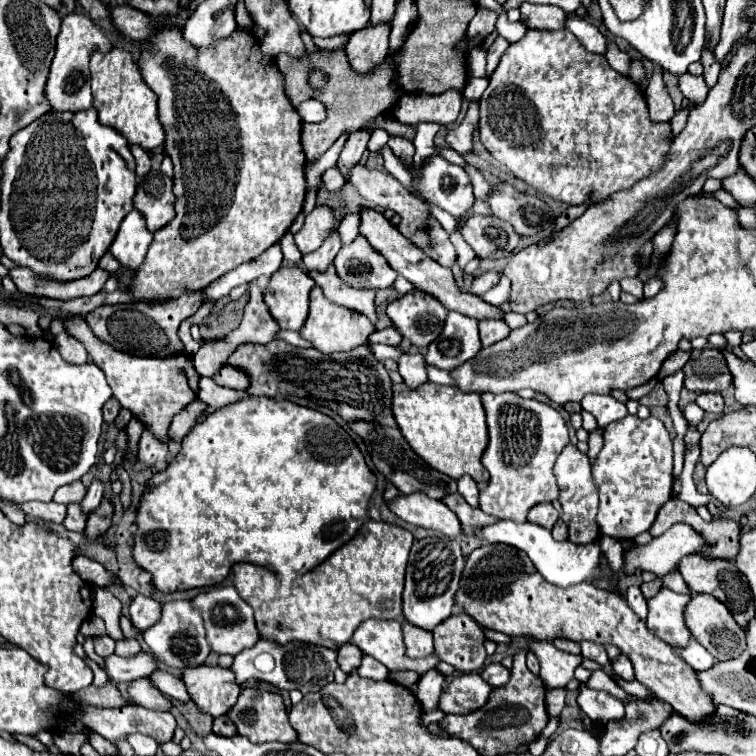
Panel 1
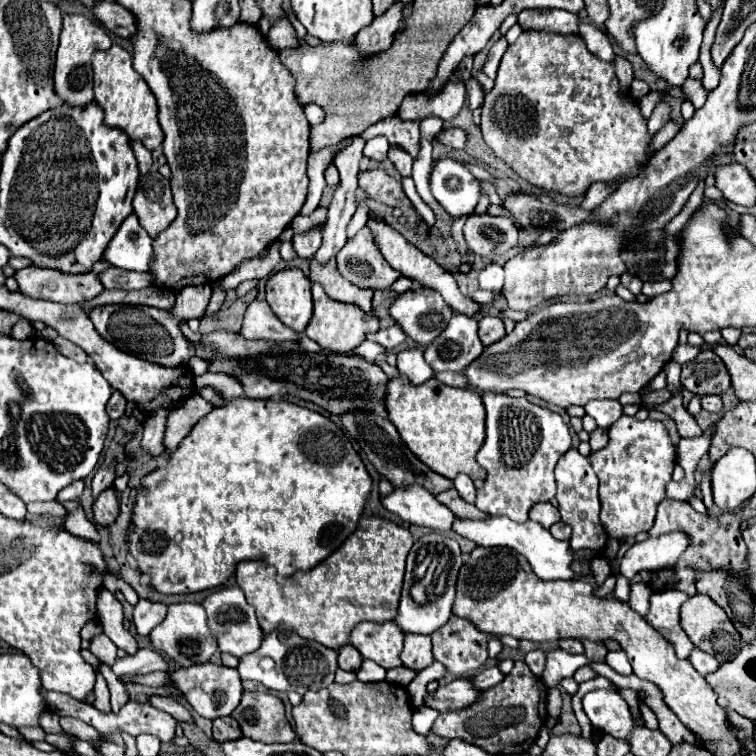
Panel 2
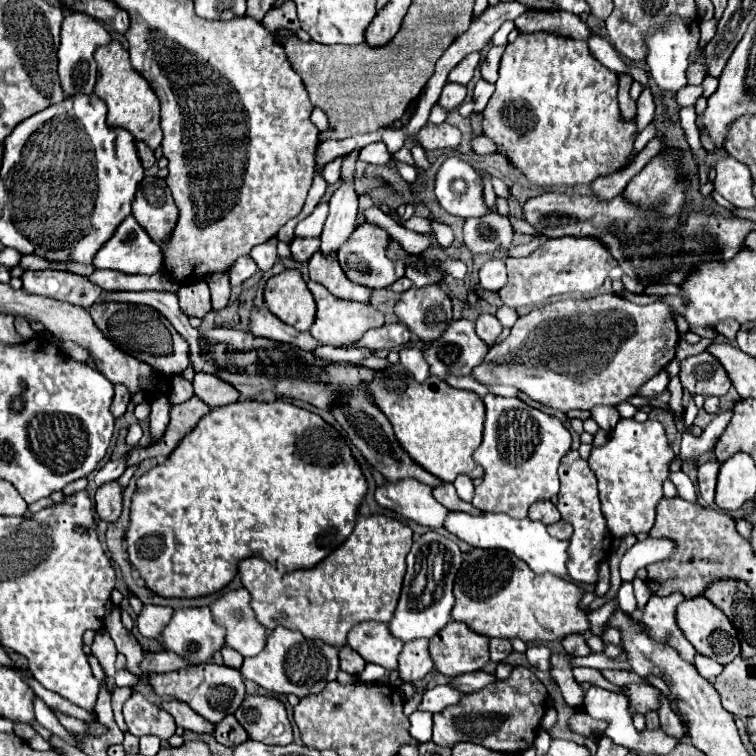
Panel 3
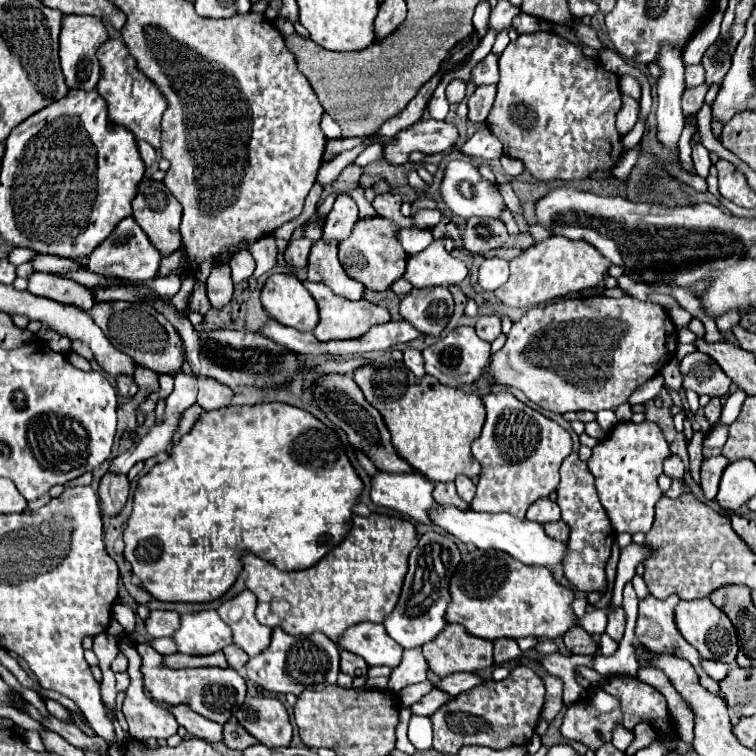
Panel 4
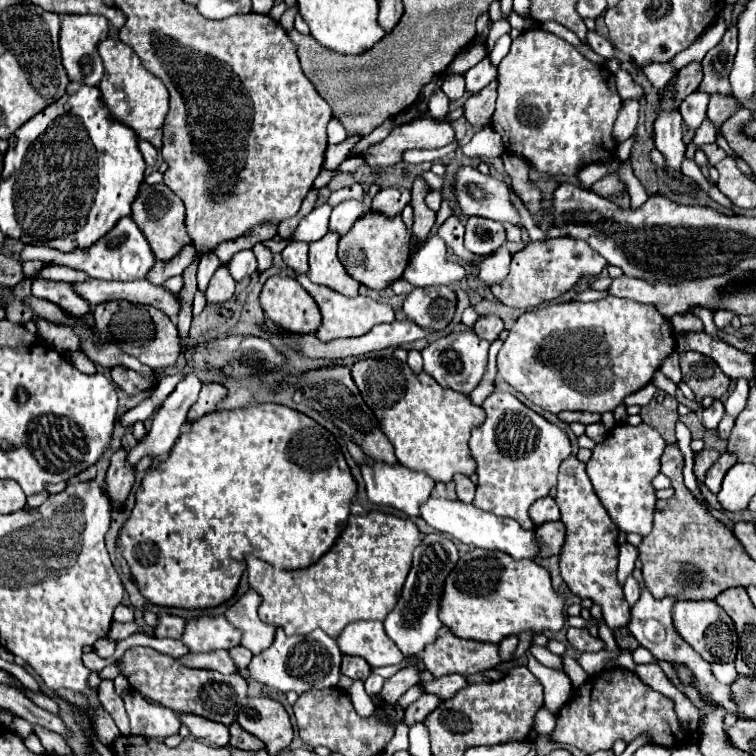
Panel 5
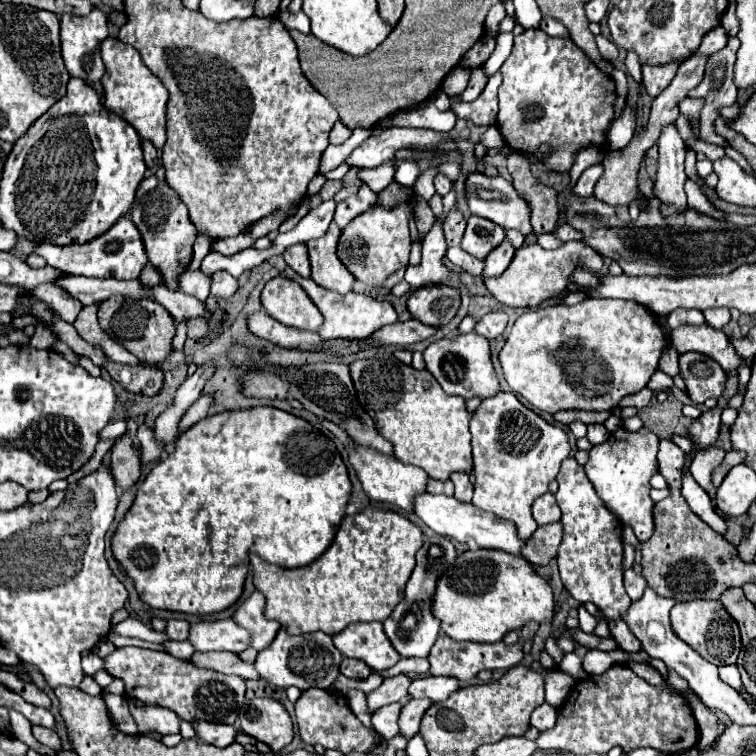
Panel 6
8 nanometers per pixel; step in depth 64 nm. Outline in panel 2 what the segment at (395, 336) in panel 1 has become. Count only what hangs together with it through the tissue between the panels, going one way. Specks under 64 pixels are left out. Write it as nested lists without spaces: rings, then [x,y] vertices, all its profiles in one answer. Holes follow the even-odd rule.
[[[394,324],[390,328],[378,330],[376,334],[370,334],[370,340],[380,344],[380,346],[384,346],[386,350],[394,350],[396,346],[400,346],[406,340],[406,334],[404,334],[404,330],[398,324]]]

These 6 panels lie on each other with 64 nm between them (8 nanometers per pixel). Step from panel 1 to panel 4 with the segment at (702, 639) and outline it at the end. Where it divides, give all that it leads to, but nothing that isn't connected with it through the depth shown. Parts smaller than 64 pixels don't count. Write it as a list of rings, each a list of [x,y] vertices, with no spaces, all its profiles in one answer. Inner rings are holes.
[[[708,598],[690,600],[690,602],[680,600],[674,610],[674,616],[676,616],[676,626],[680,634],[690,644],[696,644],[696,650],[700,650],[700,656],[706,656],[706,660],[722,660],[722,662],[736,660],[736,654],[738,654],[736,630],[730,618],[720,608],[716,608]]]

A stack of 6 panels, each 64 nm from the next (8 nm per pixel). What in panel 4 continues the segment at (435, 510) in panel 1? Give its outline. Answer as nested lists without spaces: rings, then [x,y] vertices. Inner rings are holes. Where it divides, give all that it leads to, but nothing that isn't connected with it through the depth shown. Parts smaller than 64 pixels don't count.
[[[378,470],[378,474],[370,478],[370,484],[370,500],[374,504],[398,510],[416,522],[428,524],[428,508],[434,502],[434,482],[416,472],[392,474]]]

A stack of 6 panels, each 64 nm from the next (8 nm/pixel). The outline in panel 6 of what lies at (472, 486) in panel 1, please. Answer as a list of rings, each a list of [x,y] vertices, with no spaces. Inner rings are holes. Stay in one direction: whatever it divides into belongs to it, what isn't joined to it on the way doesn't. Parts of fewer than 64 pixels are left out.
[[[454,472],[454,474],[450,474],[450,480],[454,482],[454,488],[456,488],[454,498],[460,500],[460,502],[470,502],[474,488],[468,480],[468,474],[466,472]]]

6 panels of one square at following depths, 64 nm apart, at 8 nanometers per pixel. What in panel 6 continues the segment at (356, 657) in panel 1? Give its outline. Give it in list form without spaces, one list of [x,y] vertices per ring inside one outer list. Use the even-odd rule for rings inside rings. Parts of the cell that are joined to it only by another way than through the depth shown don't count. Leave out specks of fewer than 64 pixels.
[[[344,658],[342,664],[340,664],[340,672],[344,676],[348,676],[348,678],[354,678],[354,680],[364,680],[364,678],[368,678],[372,674],[372,670],[364,662],[360,662],[356,658]]]

